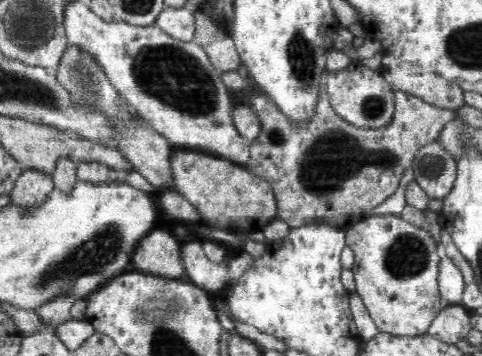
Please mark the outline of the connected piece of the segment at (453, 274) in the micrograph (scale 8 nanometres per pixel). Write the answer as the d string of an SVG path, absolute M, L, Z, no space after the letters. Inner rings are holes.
M442 253L438 268L438 289L443 300L447 300L449 305L461 305L465 285L465 279L457 265Z

